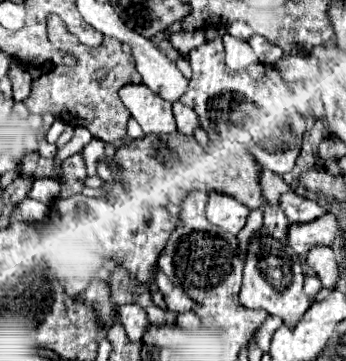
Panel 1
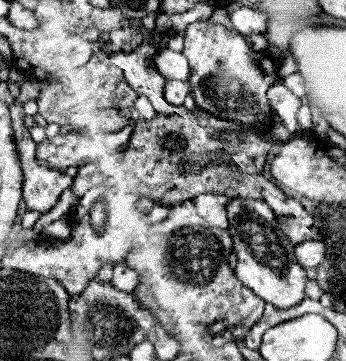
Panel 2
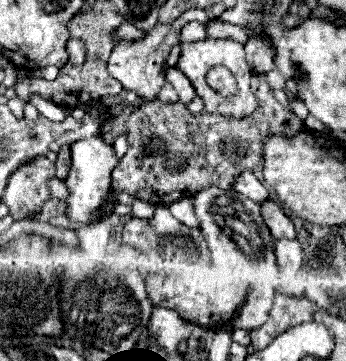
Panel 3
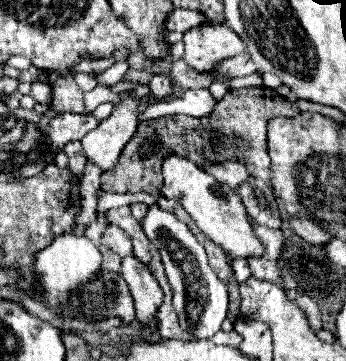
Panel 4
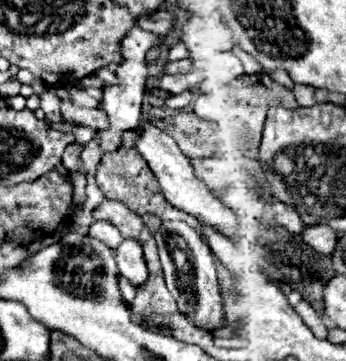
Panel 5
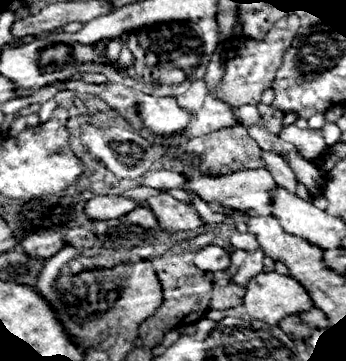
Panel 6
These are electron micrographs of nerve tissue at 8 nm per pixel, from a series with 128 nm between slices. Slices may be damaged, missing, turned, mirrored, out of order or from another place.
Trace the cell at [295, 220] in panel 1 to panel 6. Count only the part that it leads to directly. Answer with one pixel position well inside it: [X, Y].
[174, 216]

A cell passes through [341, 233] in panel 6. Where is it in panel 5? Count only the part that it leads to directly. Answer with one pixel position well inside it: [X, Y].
[123, 102]

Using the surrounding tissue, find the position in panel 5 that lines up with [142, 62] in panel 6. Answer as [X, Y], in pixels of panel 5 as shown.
[100, 285]

